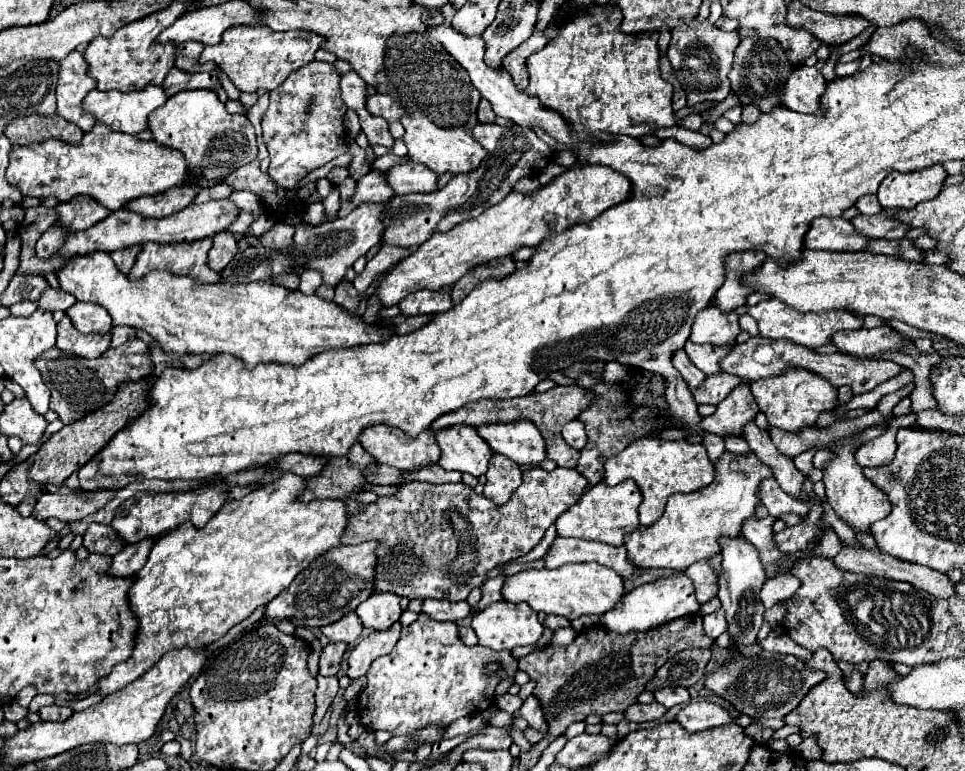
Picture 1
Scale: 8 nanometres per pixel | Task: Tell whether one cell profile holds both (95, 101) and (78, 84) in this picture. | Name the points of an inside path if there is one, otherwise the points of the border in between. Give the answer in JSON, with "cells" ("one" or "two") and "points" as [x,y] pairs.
{"cells":"two","points":[[96,89],[92,90],[86,96],[86,99],[83,103],[83,107],[87,111],[90,111],[96,117],[97,122]]}

